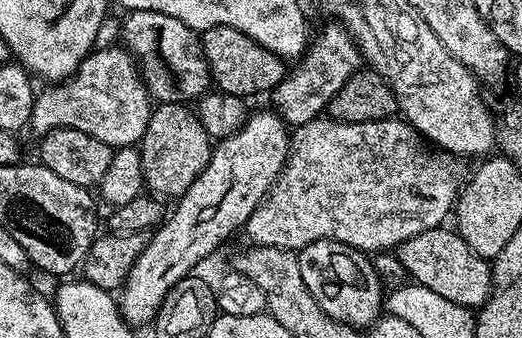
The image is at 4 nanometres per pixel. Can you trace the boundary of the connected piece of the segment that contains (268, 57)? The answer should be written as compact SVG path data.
M230 26L207 28L200 31L199 37L203 56L209 65L212 85L218 90L249 100L252 99L252 94L268 95L285 79L286 59L263 48L263 44L251 40L251 36L243 36L243 32L239 32L239 28Z

